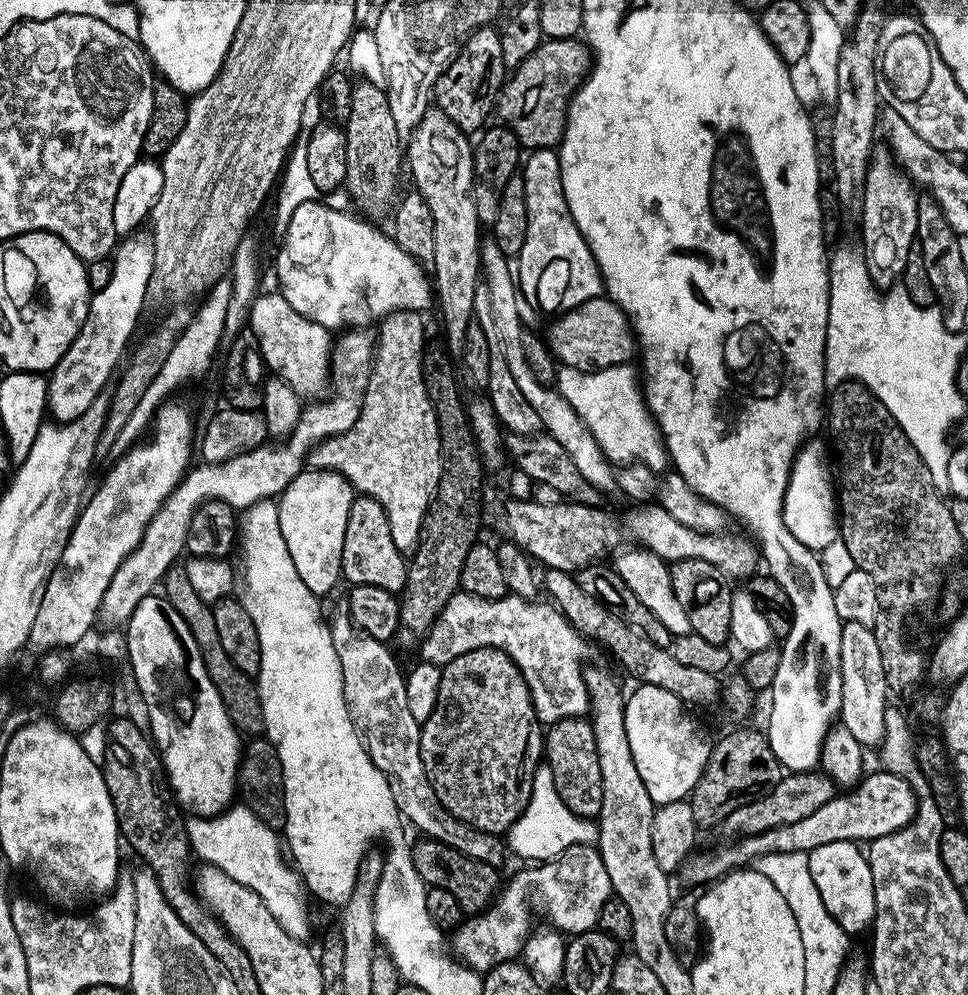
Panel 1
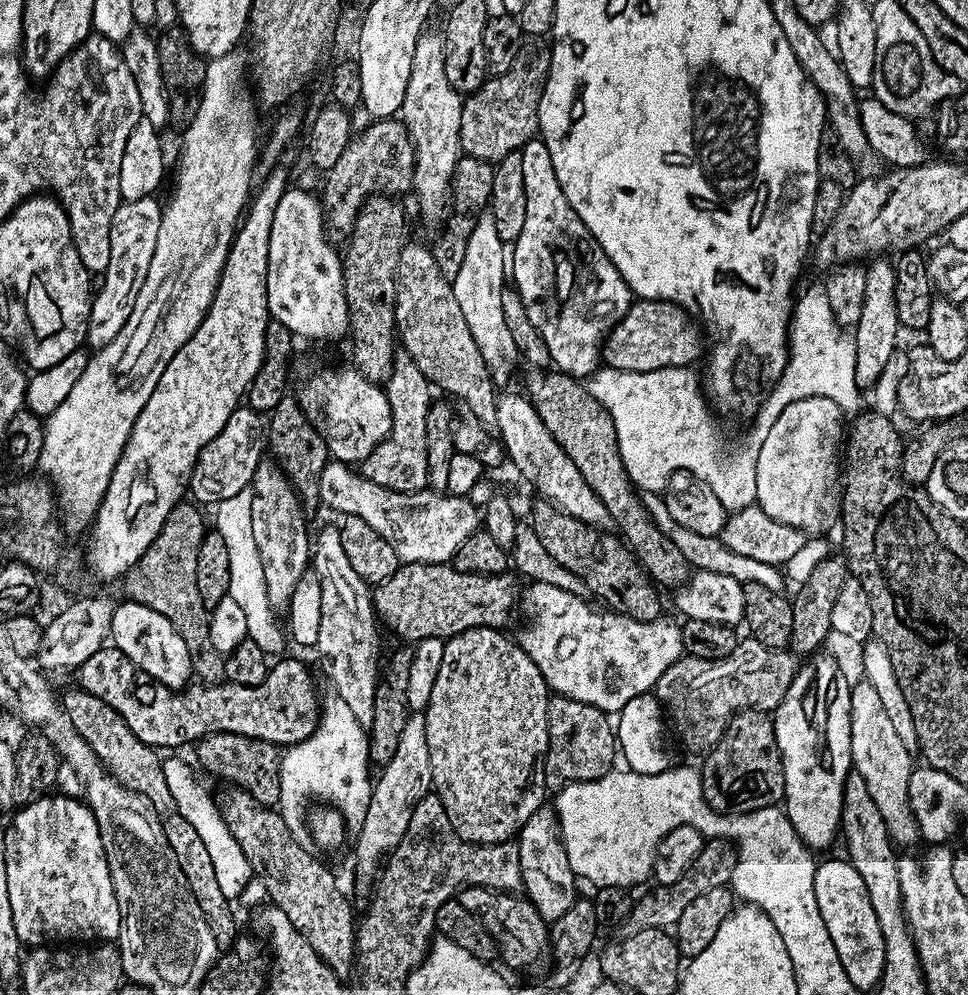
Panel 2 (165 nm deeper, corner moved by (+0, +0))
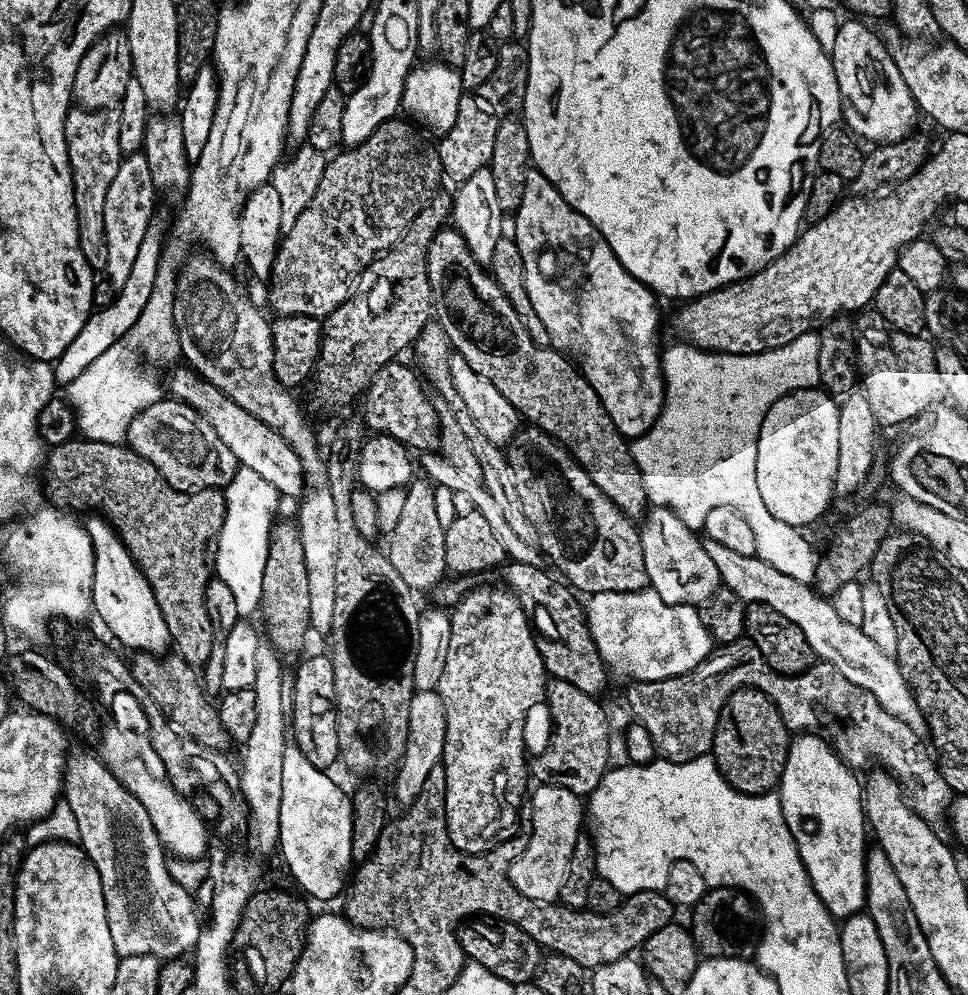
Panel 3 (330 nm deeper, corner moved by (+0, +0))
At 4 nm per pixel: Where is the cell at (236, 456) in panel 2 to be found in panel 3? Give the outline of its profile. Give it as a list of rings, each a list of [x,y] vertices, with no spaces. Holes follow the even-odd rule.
[[[162,398],[156,404],[145,408],[140,415],[133,418],[128,427],[126,443],[142,458],[150,461],[160,471],[162,478],[183,492],[201,492],[203,488],[227,488],[234,478],[237,462],[234,454],[224,444],[213,443],[213,448],[204,448],[200,460],[191,456],[192,436],[199,432],[207,433],[208,423],[197,418],[196,411],[175,398]]]

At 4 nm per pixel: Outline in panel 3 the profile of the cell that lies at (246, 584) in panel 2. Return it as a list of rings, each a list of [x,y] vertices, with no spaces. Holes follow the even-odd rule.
[[[237,467],[234,478],[223,489],[226,518],[214,549],[214,572],[234,594],[234,602],[242,614],[255,613],[262,598],[262,574],[266,570],[268,539],[274,523],[278,493],[266,478],[254,470]]]

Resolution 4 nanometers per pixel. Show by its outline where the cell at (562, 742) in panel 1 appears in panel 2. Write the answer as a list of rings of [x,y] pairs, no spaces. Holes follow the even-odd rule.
[[[553,695],[548,702],[548,754],[544,758],[544,782],[549,789],[559,790],[566,784],[577,784],[578,782],[586,782],[587,780],[597,780],[602,778],[608,772],[613,771],[612,764],[618,760],[618,741],[614,731],[613,721],[610,719],[609,713],[598,710],[594,706],[590,706],[586,702],[578,702],[574,698],[566,698],[565,696]]]

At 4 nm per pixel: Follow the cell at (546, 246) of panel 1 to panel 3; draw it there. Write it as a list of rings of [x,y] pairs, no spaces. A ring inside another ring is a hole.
[[[529,167],[528,169],[526,190],[522,194],[522,202],[516,207],[514,219],[516,219],[514,239],[522,254],[522,266],[526,266],[526,294],[530,294],[528,304],[534,306],[534,314],[538,314],[538,318],[542,318],[542,326],[546,326],[546,334],[550,334],[552,339],[551,347],[575,361],[580,373],[586,378],[586,382],[590,382],[590,386],[594,386],[594,394],[598,394],[606,414],[610,414],[610,422],[614,422],[614,426],[624,437],[635,438],[646,434],[652,429],[654,422],[659,418],[660,412],[664,408],[662,352],[659,347],[656,349],[656,331],[660,328],[660,312],[656,309],[657,297],[651,288],[638,282],[638,278],[634,278],[624,269],[622,262],[618,262],[614,250],[610,250],[606,238],[602,238],[602,234],[597,228],[582,214],[578,214],[578,210],[571,208],[566,202],[566,198],[562,198],[562,194],[558,194],[556,187],[536,168]]]

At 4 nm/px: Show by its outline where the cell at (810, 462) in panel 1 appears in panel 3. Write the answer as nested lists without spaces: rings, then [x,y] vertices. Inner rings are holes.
[[[819,387],[788,392],[764,415],[758,438],[756,477],[766,510],[792,528],[812,524],[834,500],[834,473],[838,467],[839,403]]]

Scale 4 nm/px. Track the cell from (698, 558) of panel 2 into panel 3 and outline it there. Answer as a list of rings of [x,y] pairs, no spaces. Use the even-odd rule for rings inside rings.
[[[705,539],[703,543],[711,561],[718,566],[723,587],[734,590],[734,594],[738,594],[738,598],[748,604],[774,606],[774,610],[778,610],[782,618],[790,618],[790,622],[794,622],[794,626],[798,626],[798,630],[806,634],[806,642],[810,642],[813,653],[823,663],[833,664],[839,672],[846,674],[846,678],[850,678],[850,682],[854,682],[854,686],[862,686],[862,690],[874,694],[880,705],[894,718],[906,722],[910,730],[917,734],[925,731],[924,715],[914,702],[910,686],[900,673],[899,664],[893,657],[884,654],[878,644],[863,633],[860,626],[850,626],[850,622],[838,618],[831,599],[821,596],[815,587],[794,582],[794,578],[774,570],[774,566],[770,566],[757,555],[737,554],[735,550],[729,550],[709,539]]]

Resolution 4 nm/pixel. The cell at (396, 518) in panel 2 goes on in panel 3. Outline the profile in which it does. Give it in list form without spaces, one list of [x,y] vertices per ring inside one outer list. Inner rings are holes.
[[[180,366],[176,370],[169,378],[168,384],[166,380],[167,391],[169,388],[172,391],[169,393],[175,399],[194,409],[197,417],[208,423],[211,435],[216,435],[215,439],[234,454],[239,467],[254,470],[254,474],[266,478],[266,482],[270,482],[270,486],[274,486],[281,497],[299,497],[305,491],[304,467],[300,465],[298,454],[294,454],[294,450],[286,442],[286,438],[282,438],[280,432],[266,426],[266,422],[250,414],[250,410],[242,410],[242,406],[238,406],[234,398],[222,394],[222,390],[218,390],[218,386],[214,386],[209,380],[200,379],[191,368]]]

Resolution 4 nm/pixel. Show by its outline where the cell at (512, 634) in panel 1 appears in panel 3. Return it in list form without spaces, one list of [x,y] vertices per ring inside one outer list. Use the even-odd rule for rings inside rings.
[[[653,590],[594,592],[587,597],[588,629],[613,673],[637,680],[681,676],[704,663],[714,652],[712,635],[702,626],[699,611],[690,605],[668,605]]]

